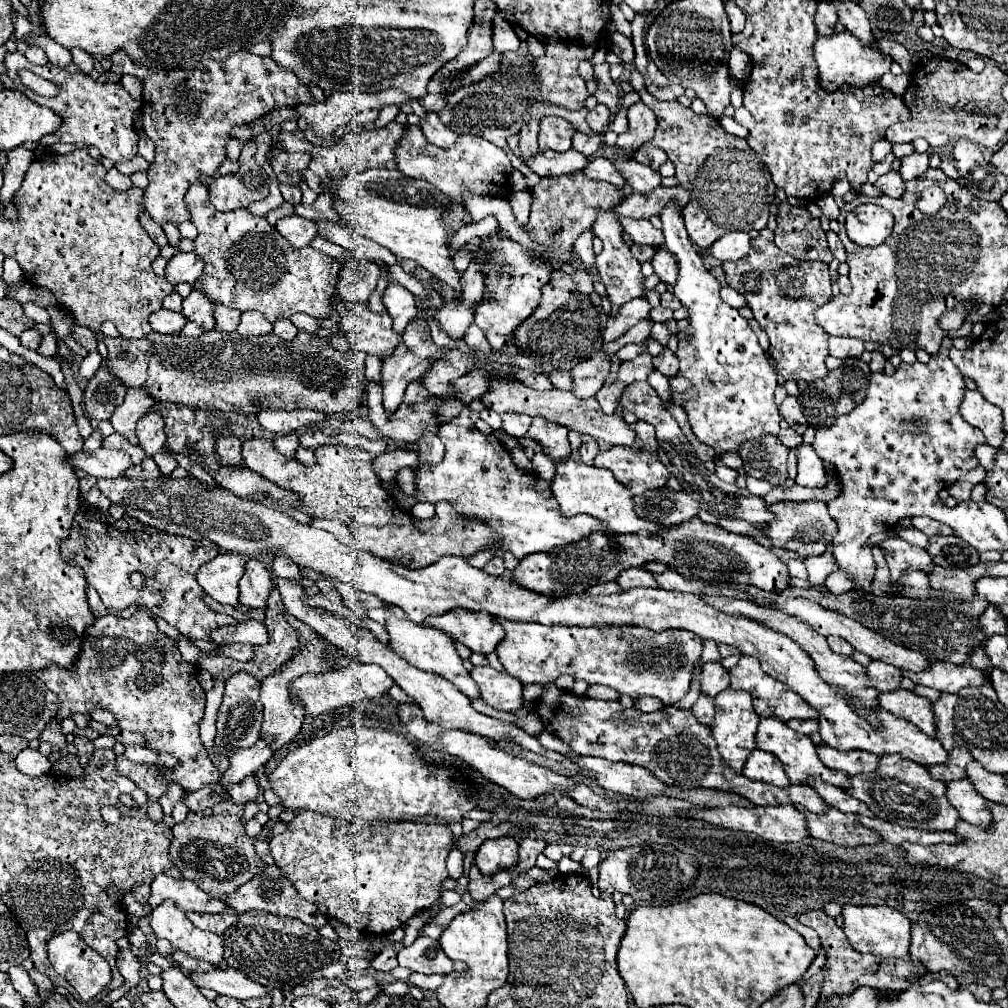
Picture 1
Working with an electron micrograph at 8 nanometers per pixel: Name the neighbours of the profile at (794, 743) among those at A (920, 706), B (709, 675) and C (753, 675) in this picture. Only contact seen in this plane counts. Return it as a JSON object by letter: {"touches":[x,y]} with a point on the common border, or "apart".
{"A":"apart","B":"apart","C":{"touches":[774,716]}}

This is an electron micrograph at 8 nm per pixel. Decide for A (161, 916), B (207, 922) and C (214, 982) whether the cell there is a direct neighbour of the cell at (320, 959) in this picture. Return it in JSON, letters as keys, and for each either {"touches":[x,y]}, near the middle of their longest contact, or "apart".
{"A":{"touches":[223,948]},"B":{"touches":[231,925]},"C":{"touches":[247,976]}}

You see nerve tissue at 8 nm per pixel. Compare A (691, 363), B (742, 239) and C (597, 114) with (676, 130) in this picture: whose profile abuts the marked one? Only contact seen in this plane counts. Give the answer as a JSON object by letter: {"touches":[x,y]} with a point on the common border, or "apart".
{"A":{"touches":[687,232]},"B":{"touches":[727,233]},"C":"apart"}

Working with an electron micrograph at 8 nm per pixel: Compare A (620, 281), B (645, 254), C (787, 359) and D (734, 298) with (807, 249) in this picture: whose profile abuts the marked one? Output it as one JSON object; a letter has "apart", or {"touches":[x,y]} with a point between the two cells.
{"A":"apart","B":"apart","C":{"touches":[797,257]},"D":"apart"}

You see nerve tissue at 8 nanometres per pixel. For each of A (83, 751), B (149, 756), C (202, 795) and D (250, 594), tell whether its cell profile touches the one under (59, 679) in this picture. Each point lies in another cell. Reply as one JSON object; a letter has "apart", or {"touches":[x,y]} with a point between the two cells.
{"A":"apart","B":{"touches":[151,748]},"C":{"touches":[201,787]},"D":"apart"}

